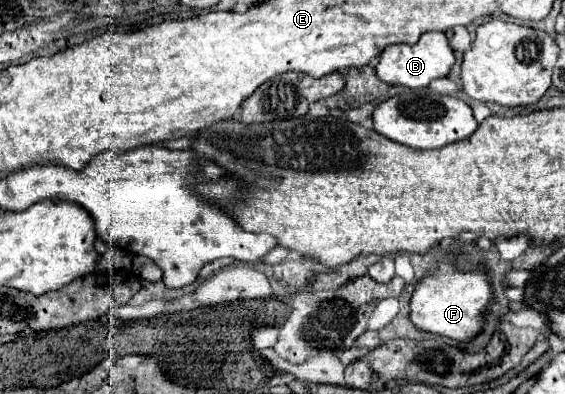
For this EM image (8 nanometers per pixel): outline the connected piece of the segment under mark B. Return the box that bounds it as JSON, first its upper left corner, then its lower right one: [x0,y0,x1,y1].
[375,31,455,89]

